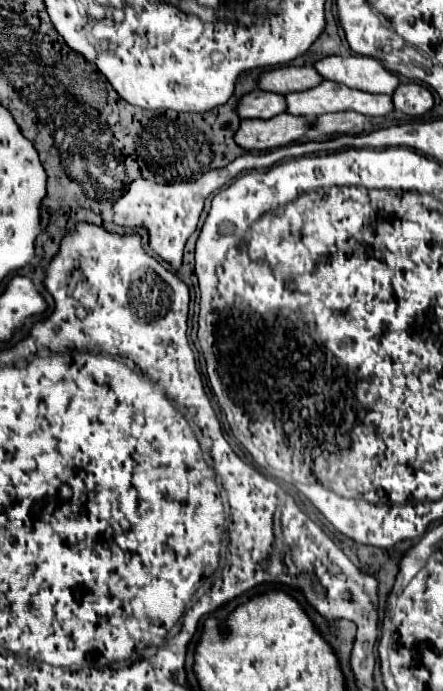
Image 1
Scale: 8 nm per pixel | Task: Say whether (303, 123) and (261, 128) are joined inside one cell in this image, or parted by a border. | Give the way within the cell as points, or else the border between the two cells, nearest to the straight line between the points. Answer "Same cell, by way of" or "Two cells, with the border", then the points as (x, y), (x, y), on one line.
Same cell, by way of (282, 123)

